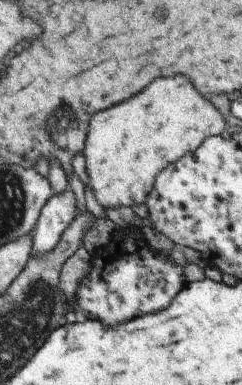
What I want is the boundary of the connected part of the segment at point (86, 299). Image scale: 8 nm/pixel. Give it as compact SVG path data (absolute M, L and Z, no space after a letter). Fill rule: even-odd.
M116 228L108 245L91 254L90 272L76 288L76 298L67 302L69 310L85 320L100 320L108 328L118 328L137 316L168 308L187 285L184 266L174 263L170 253L153 250L140 228Z

